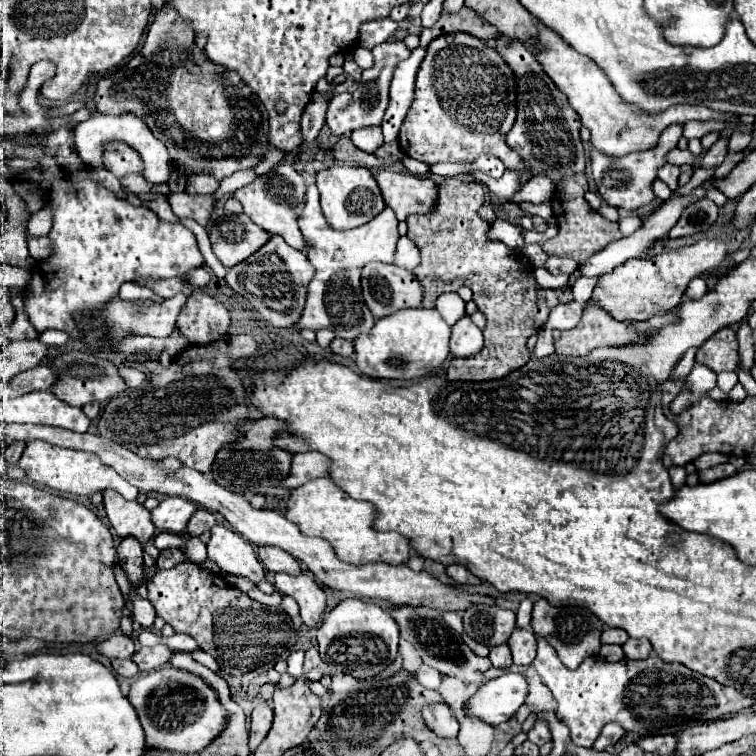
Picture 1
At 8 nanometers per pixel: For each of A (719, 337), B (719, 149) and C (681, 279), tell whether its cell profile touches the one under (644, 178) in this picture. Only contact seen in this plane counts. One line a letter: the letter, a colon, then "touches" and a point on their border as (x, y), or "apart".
A: apart
B: apart
C: apart

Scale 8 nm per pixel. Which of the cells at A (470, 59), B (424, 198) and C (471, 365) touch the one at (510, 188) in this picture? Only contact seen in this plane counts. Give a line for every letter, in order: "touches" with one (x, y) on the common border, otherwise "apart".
A: touches (513, 169)
B: apart
C: touches (482, 183)

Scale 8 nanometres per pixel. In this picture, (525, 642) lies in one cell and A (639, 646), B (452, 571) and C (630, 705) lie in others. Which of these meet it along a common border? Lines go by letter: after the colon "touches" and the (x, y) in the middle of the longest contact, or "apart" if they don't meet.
A: apart
B: apart
C: touches (536, 650)

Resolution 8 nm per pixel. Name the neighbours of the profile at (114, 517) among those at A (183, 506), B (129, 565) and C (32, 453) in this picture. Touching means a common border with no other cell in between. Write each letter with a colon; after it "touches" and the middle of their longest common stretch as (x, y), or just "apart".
A: touches (153, 522)
B: touches (134, 537)
C: touches (119, 493)

